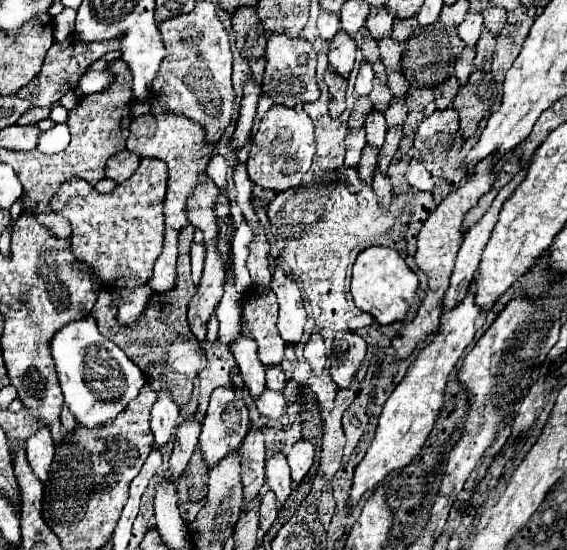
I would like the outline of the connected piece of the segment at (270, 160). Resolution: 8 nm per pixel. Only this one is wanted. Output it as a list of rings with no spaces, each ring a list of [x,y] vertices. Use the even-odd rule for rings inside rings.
[[[272,106],[262,118],[262,124],[252,140],[252,150],[248,158],[250,180],[262,188],[288,190],[300,184],[302,176],[308,172],[314,156],[314,124],[306,112],[296,112],[286,106]]]

